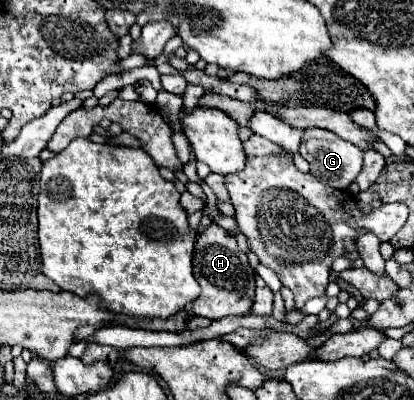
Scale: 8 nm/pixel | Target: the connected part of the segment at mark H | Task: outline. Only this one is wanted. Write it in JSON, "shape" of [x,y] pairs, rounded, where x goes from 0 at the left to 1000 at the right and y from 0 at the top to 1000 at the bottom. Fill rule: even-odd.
{"shape":[[[507,560],[488,575],[469,625],[469,690],[488,720],[478,750],[464,755],[464,780],[488,795],[531,800],[546,790],[594,790],[614,760],[614,675],[599,660],[589,630],[575,625],[570,595],[546,590],[546,580]]]}

